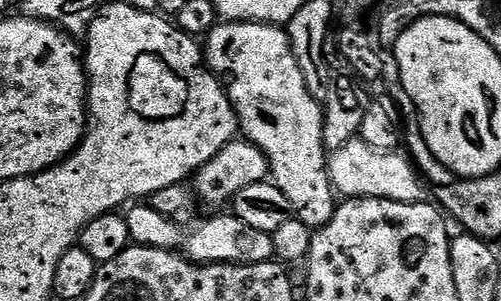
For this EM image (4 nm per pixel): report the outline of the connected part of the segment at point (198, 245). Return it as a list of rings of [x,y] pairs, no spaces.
[[[142,206],[131,207],[131,212],[125,213],[130,238],[135,245],[181,250],[187,260],[193,260],[196,264],[259,264],[275,259],[273,235],[264,230],[255,230],[236,215],[214,216],[211,220],[200,221],[195,228],[185,232],[177,224],[177,219],[157,213],[149,206],[138,207]]]

